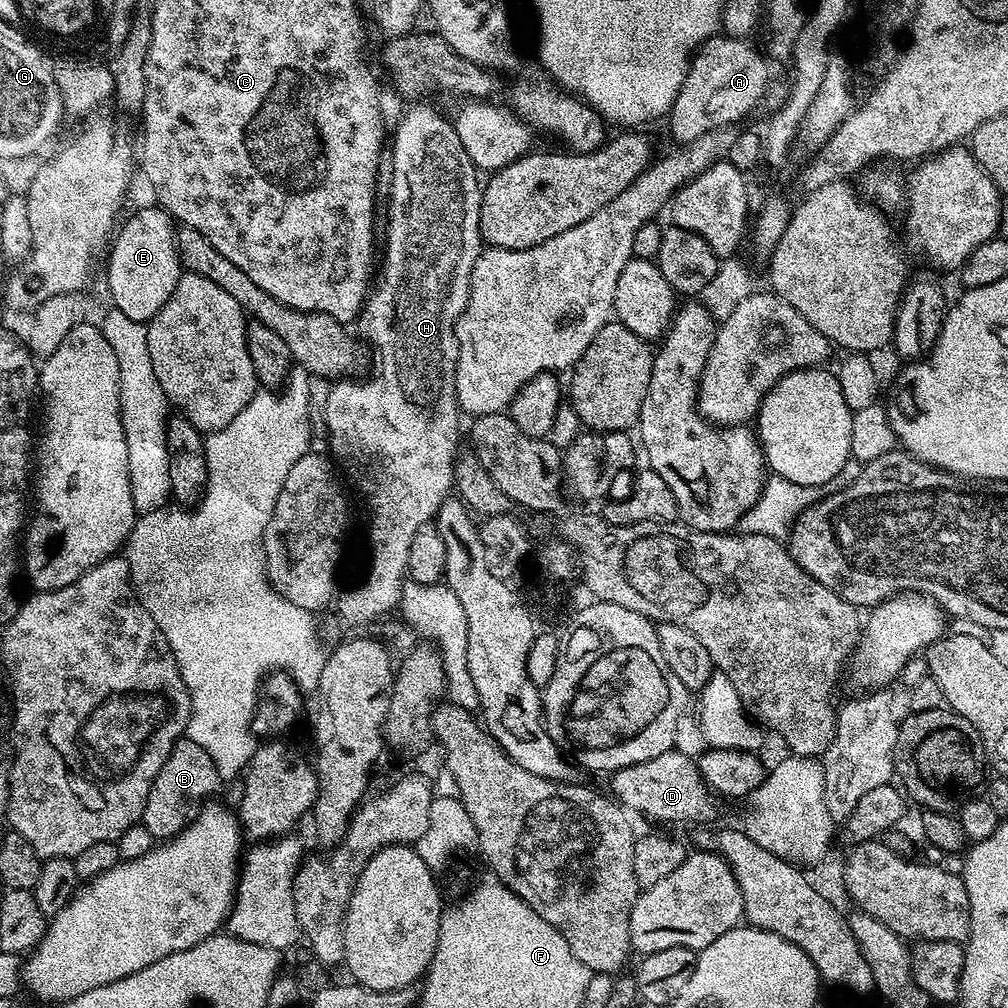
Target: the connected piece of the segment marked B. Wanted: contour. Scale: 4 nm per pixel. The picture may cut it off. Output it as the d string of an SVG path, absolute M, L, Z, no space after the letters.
M187 738L177 740L174 750L170 750L170 758L162 762L162 770L158 770L154 786L150 786L142 821L144 828L150 830L153 841L171 840L187 824L192 823L205 801L215 797L212 795L220 787L222 781L218 770L214 770L214 762L210 762L210 754L206 754L206 750L198 746L198 742Z

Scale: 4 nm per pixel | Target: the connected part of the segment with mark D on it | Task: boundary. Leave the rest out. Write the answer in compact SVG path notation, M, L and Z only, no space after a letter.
M675 748L647 762L611 773L609 793L631 813L638 812L660 822L704 822L714 814L713 793L703 783L697 761Z

